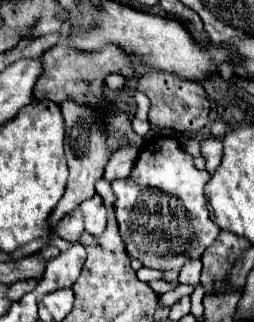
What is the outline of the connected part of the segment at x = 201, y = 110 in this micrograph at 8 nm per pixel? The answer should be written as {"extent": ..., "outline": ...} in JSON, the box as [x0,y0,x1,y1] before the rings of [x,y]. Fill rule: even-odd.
{"extent":[137,71,209,131],"outline":[[[151,71],[137,81],[137,89],[151,99],[149,123],[155,129],[173,129],[173,131],[199,131],[209,121],[209,103],[205,99],[205,87],[197,81],[179,79],[177,75]]]}

